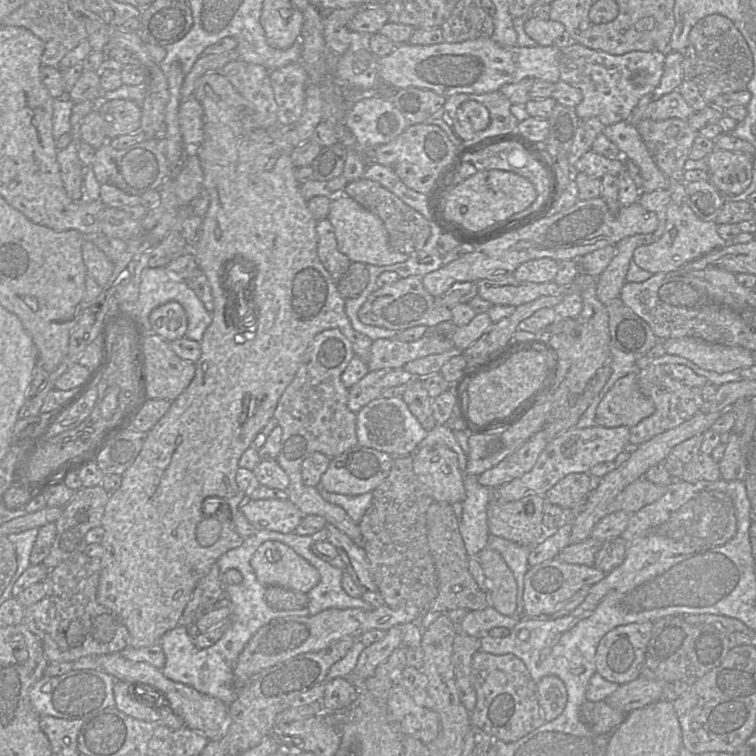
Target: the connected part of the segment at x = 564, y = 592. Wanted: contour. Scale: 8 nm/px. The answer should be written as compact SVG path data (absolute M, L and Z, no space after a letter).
M553 558L530 567L524 576L523 616L525 618L549 617L584 586L592 586L606 573L595 566L570 564Z

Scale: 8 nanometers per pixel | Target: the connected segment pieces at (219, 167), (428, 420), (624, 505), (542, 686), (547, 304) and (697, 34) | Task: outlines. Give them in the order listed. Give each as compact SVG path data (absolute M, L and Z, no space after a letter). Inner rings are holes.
M209 72L206 73L204 75L202 75L196 82L195 84L195 88L193 91L193 95L194 98L196 98L199 103L201 104L202 108L203 108L203 131L204 131L204 137L202 142L196 146L193 150L195 152L195 154L198 156L199 160L200 160L200 165L201 168L203 170L203 184L202 184L202 193L206 193L206 195L209 198L209 207L208 210L206 212L206 214L204 215L204 217L202 218L202 227L201 227L201 235L200 238L197 242L197 244L191 249L194 257L195 257L195 261L197 264L198 269L200 269L205 276L208 279L209 285L211 287L211 292L212 292L212 296L213 296L213 303L214 303L214 309L212 311L212 315L213 315L213 319L211 324L206 328L202 340L200 341L200 347L201 347L201 355L200 358L198 359L198 361L195 363L195 376L193 378L193 380L191 381L190 385L173 401L171 401L171 406L168 409L168 411L165 413L165 415L155 424L155 426L147 433L147 438L142 446L141 451L139 452L138 456L136 457L135 461L133 462L133 464L127 469L125 470L125 472L121 475L122 477L122 483L121 486L119 487L118 490L116 490L115 492L113 492L112 494L110 494L110 497L108 499L108 502L105 506L105 510L104 510L104 514L101 520L101 526L104 529L104 534L103 534L103 538L101 541L101 545L104 549L104 554L101 557L101 561L100 561L100 578L99 578L99 584L98 584L98 588L97 588L97 593L96 593L96 601L102 605L105 606L106 608L109 608L110 610L112 610L113 612L115 612L122 620L122 622L124 623L124 625L127 627L128 631L129 631L129 635L130 635L130 642L129 642L129 646L132 648L142 648L142 647L147 647L147 646L151 646L151 645L155 645L159 642L160 638L168 631L172 630L173 628L175 628L176 626L178 626L181 621L182 621L182 613L185 609L185 607L187 606L188 602L191 599L192 593L196 587L196 585L198 584L198 582L205 577L211 567L217 562L217 560L227 551L237 548L239 547L242 543L244 538L242 538L235 530L235 526L234 526L234 516L237 512L237 510L240 508L240 506L245 502L246 500L246 494L243 493L235 480L236 477L236 473L238 468L240 467L238 462L239 459L241 457L241 455L243 454L243 452L248 449L249 447L251 447L252 441L255 439L255 437L262 432L263 428L267 425L267 423L269 422L269 420L273 417L277 403L281 397L281 395L283 394L283 392L285 391L285 389L290 385L290 383L293 381L301 363L303 360L303 357L305 355L306 349L308 348L308 346L310 345L310 343L312 342L312 340L314 339L314 337L319 334L320 332L324 331L324 330L328 330L328 329L338 329L341 331L341 333L349 340L349 342L352 345L352 349L353 352L355 354L355 356L358 356L359 358L361 358L366 364L368 363L368 361L370 360L370 350L371 350L371 346L373 341L355 331L346 315L345 312L345 298L343 298L343 296L339 293L338 289L337 289L337 285L336 282L337 280L334 280L332 278L332 276L330 275L330 273L324 268L324 266L322 265L318 254L317 254L317 243L318 243L318 236L317 236L317 232L316 232L316 224L317 221L314 219L312 213L309 211L308 209L308 204L307 201L304 199L304 197L302 196L300 189L299 189L299 183L295 178L295 170L296 167L294 166L291 158L290 158L290 152L293 148L291 147L286 147L286 146L278 146L276 145L274 142L255 142L252 141L250 139L248 139L245 134L249 131L252 131L253 129L245 129L244 125L243 125L243 117L245 116L245 100L244 98L238 93L238 91L233 87L233 85L230 83L230 81L223 75L217 73L217 72ZM247 259L251 262L253 262L256 265L256 272L253 271L252 268L251 269L252 272L248 272L247 273L247 284L244 283L243 278L241 278L237 274L231 274L230 279L228 276L228 271L227 269L231 266L232 263L234 262L240 262L239 260L244 260ZM242 286L245 286L248 290L248 292L250 292L250 295L248 295L248 297L251 297L251 303L249 303L249 307L248 307L248 311L245 313L243 309L241 309L240 306L237 305L237 291L238 289L240 289ZM234 293L234 299L232 300L232 305L234 304L234 308L237 309L238 308L238 312L234 313L233 310L233 314L232 314L232 309L231 306L229 306L229 297L230 294ZM239 312L241 313L241 315L246 314L247 318L248 318L248 325L246 327L240 327L237 326L234 323L234 319L233 321L231 321L229 323L229 319L230 318L238 318L238 314ZM209 518L213 518L216 519L220 524L221 524L221 532L219 535L218 540L211 546L209 547L203 547L201 545L199 545L197 538L196 538L196 528L197 525L205 520L205 519L209 519Z
M415 378L406 386L402 399L428 433L438 425L432 411L433 399L423 387L422 378Z
M644 476L624 488L608 506L608 514L625 511L629 514L653 503L667 491L667 486L657 485Z
M555 675L542 677L537 682L538 701L546 722L558 718L567 703L567 689L564 682Z
M565 291L557 295L541 296L531 302L517 306L512 315L499 322L492 323L476 342L463 351L462 355L475 358L486 357L495 352L505 343L515 339L513 335L521 321L529 318L539 309L553 308L564 297Z
M719 14L700 19L689 33L689 44L696 50L696 74L692 79L708 102L721 94L747 89L754 73L753 55L739 30L731 20Z

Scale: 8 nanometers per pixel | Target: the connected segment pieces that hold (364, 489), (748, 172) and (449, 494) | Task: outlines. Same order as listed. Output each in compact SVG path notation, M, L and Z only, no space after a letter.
M357 444L331 458L319 485L327 492L349 496L373 492L389 475L393 459L394 457L390 454Z
M715 148L707 155L709 181L724 195L738 195L752 181L753 155Z
M440 444L425 446L412 454L413 471L434 501L459 506L466 498L457 454Z

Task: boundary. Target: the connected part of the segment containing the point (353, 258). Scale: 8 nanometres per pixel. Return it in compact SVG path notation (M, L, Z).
M343 193L331 198L327 219L334 228L338 250L345 254L351 262L385 266L404 262L409 257L408 254L390 247L387 230L380 217Z

